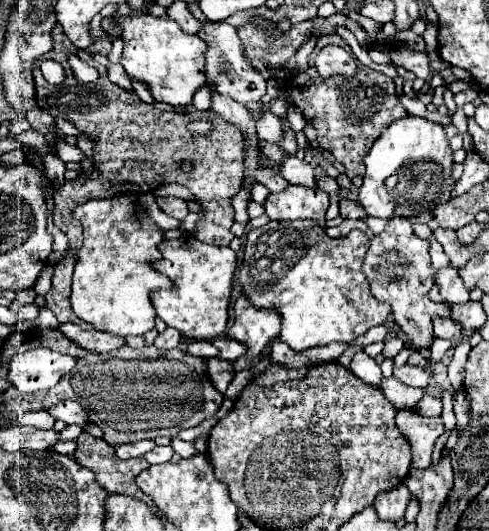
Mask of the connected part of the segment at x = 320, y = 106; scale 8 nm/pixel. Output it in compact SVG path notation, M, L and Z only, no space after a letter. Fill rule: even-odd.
M310 61L310 67L306 71L294 73L288 81L284 81L284 91L288 91L292 105L296 105L308 119L308 123L318 131L318 145L330 151L334 159L346 167L346 175L350 177L354 187L360 187L364 177L364 155L370 151L388 123L408 113L400 105L394 81L390 77L376 71L366 71L358 61L356 67L358 73L354 77L334 75L324 79L318 75L314 63Z

